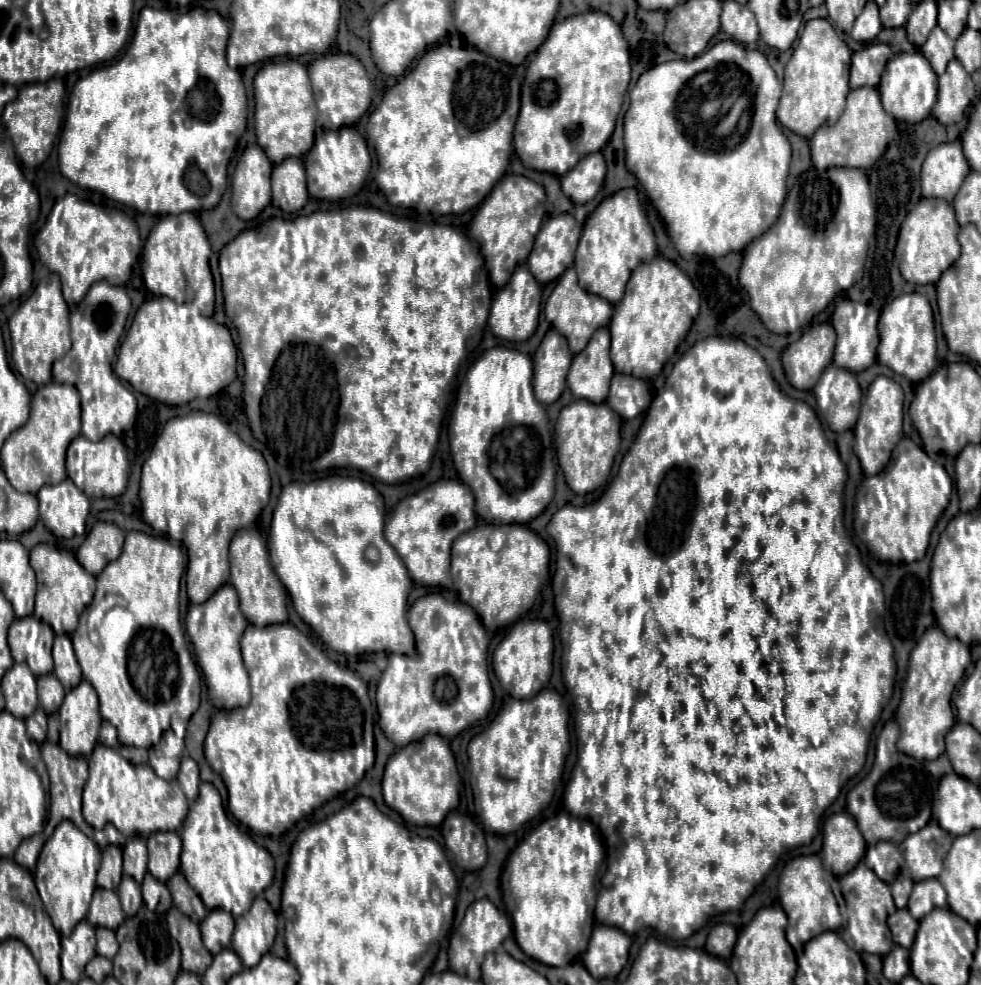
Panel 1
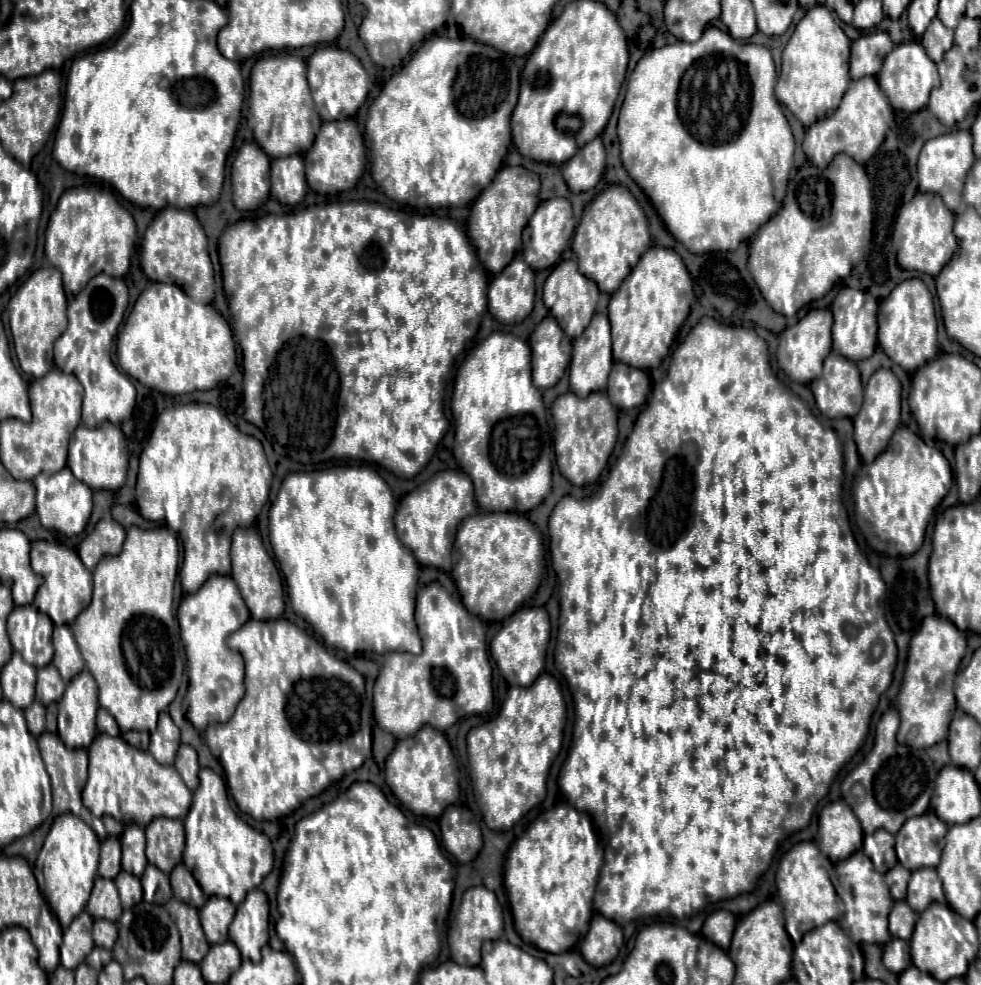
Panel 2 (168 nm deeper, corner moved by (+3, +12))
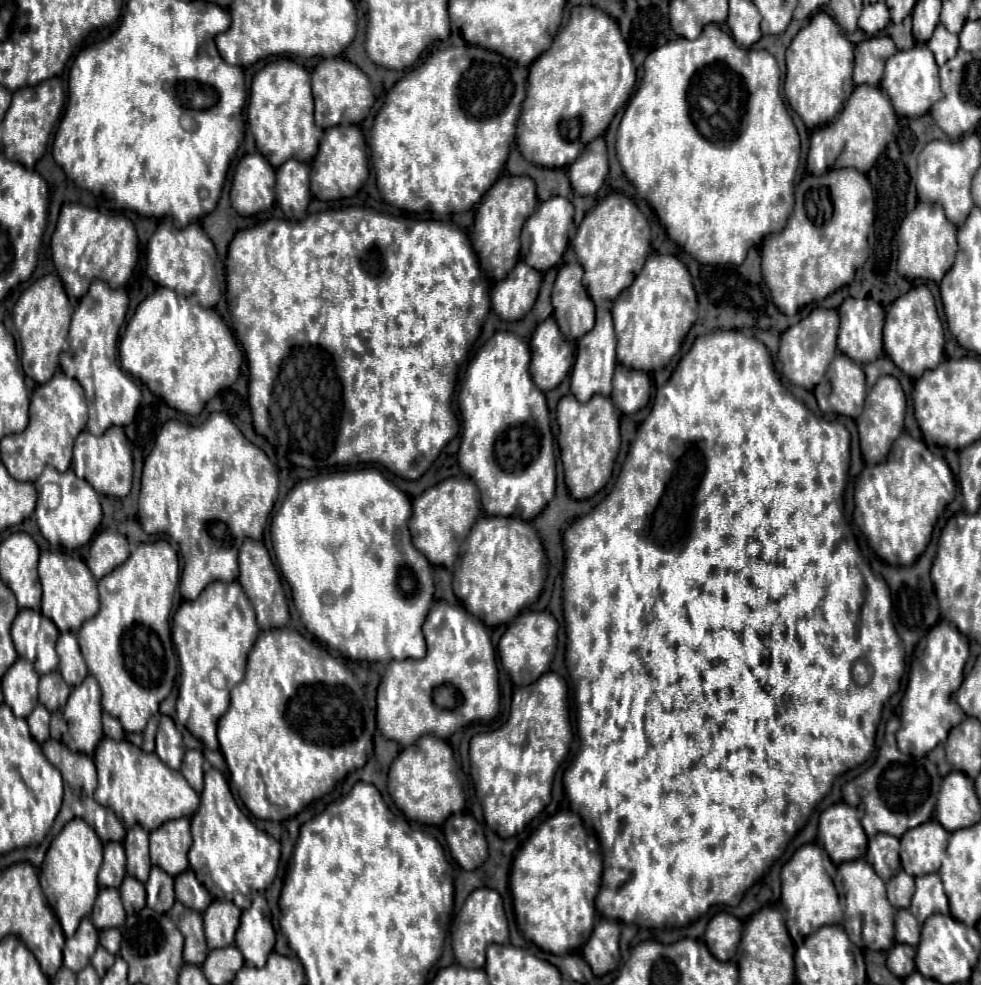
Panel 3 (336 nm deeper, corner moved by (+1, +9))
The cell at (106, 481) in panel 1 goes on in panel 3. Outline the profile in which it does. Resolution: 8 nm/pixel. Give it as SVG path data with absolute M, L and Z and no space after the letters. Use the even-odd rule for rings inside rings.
M110 427L104 435L96 437L88 431L82 431L80 437L77 437L73 446L72 469L75 474L86 481L90 481L90 485L94 485L94 489L102 495L112 495L112 497L126 497L130 493L133 480L133 458L131 443L124 435L122 427Z

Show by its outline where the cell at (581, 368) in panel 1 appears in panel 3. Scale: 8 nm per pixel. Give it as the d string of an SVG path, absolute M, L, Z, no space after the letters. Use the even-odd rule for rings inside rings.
M598 307L596 309L596 325L594 325L594 329L590 333L586 333L578 341L576 363L572 367L572 377L570 377L572 395L578 401L588 401L592 395L610 397L614 367L616 367L616 335L614 335L614 325L612 325L612 315L610 315L608 309Z

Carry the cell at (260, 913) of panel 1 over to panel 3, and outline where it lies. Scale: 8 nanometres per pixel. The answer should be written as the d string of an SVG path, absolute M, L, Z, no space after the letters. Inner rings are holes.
M256 895L252 907L242 913L236 947L242 951L248 967L262 967L274 949L276 933L272 927L272 913L264 895Z

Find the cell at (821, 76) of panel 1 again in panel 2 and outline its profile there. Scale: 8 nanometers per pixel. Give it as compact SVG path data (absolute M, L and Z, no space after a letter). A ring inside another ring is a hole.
M814 6L798 22L792 38L788 40L782 54L782 70L774 94L804 126L824 118L840 104L844 90L850 84L848 74L850 40L844 30L836 24L834 16L826 6Z

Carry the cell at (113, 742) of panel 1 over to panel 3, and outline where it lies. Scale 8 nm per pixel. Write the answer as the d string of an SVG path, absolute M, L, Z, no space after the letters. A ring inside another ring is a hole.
M104 713L104 715L102 715L102 723L104 723L104 735L106 735L106 737L110 737L110 739L114 739L114 741L124 739L124 729L122 729L122 725L120 725L118 719L114 719L112 715Z

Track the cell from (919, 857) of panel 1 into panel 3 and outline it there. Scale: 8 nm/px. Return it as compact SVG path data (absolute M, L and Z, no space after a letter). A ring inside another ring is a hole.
M928 821L926 825L918 825L918 829L906 831L900 839L900 859L904 871L914 877L936 873L946 853L948 835L950 833L946 833L938 821Z

